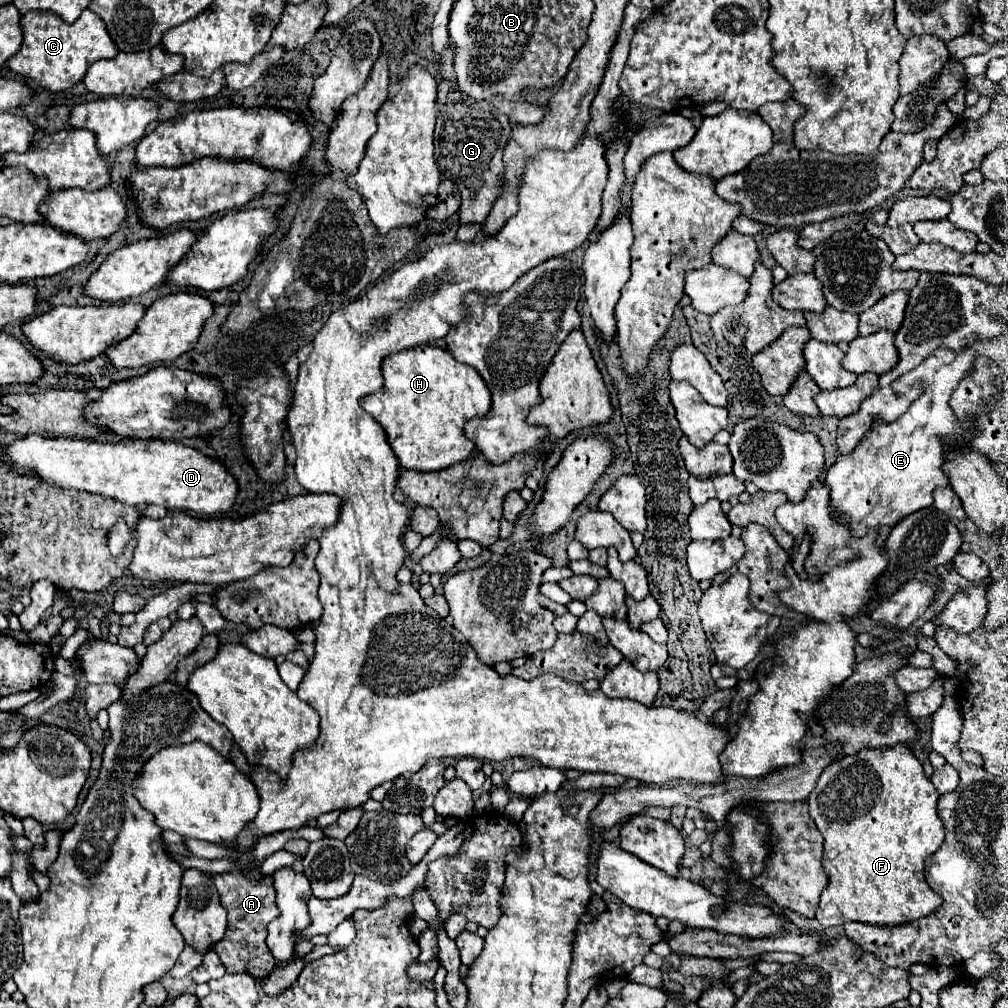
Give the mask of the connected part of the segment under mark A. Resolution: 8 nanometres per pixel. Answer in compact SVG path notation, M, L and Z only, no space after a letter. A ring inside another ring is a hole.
M219 873L213 877L221 903L227 909L227 933L225 937L215 943L215 953L223 961L227 973L251 973L253 977L261 979L265 977L273 967L276 960L271 955L265 937L267 937L267 926L279 915L279 909L275 905L275 889L269 877L265 877L261 883L247 881L241 873Z

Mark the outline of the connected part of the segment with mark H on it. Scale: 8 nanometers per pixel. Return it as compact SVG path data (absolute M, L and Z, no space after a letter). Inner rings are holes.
M421 345L389 355L383 365L383 387L361 399L361 407L385 429L403 469L439 471L465 461L475 443L465 437L465 423L491 411L491 393L475 367L457 363L437 345Z

